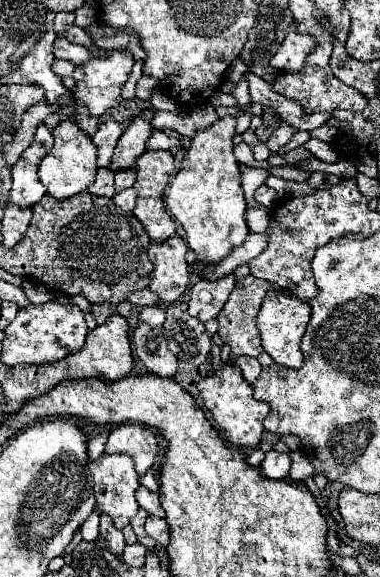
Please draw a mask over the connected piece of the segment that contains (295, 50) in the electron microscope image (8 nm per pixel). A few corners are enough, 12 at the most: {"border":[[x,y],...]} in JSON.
{"border":[[293,20],[269,64],[281,72],[301,72],[317,48]]}

